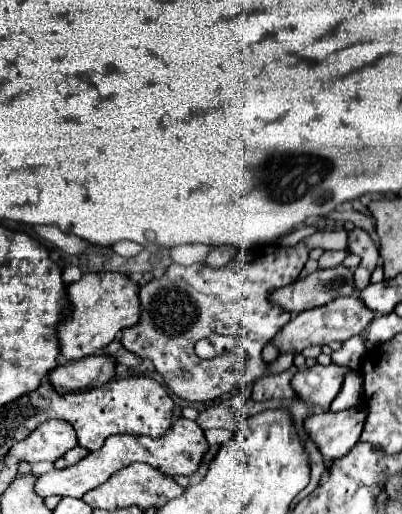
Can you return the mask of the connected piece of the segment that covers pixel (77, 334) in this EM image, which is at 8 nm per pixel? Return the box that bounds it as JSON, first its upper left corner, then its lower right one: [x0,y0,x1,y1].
[59,273,139,361]

